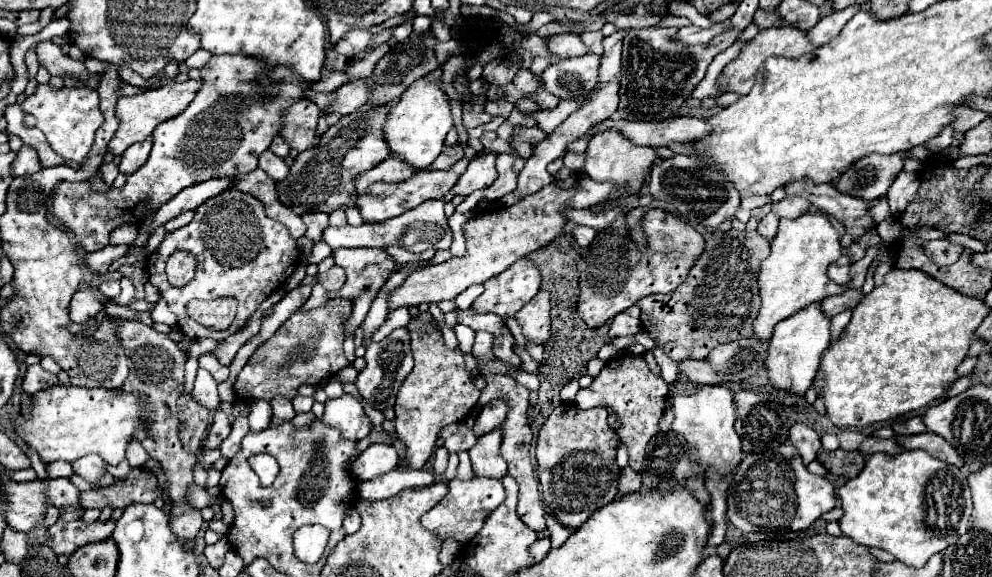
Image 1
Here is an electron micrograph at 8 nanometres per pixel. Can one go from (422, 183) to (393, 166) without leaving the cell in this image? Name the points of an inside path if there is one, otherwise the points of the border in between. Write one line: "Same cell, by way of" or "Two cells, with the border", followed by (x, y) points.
Two cells, with the border (358, 196), (364, 196), (373, 184), (400, 184), (404, 181), (407, 181), (410, 177), (416, 176), (416, 173), (419, 173), (421, 170)

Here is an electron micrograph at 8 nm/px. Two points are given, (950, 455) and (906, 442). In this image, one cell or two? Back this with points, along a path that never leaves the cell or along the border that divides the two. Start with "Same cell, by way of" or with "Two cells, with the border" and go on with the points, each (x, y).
Same cell, by way of (947, 451)

